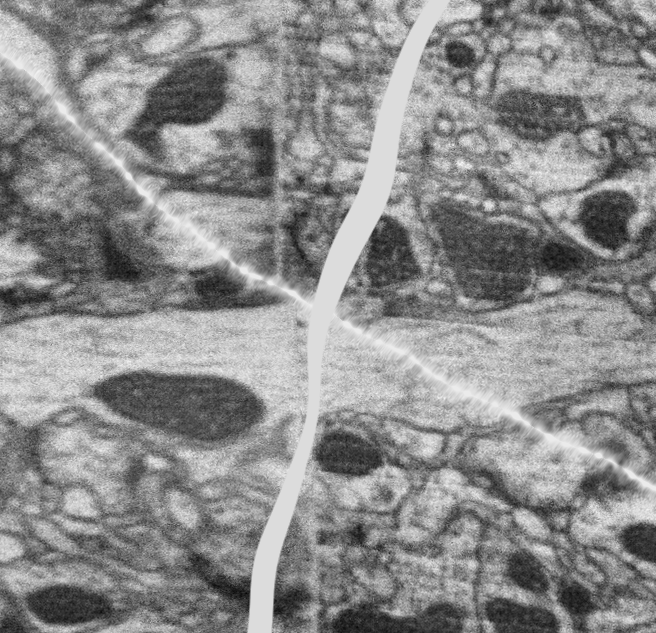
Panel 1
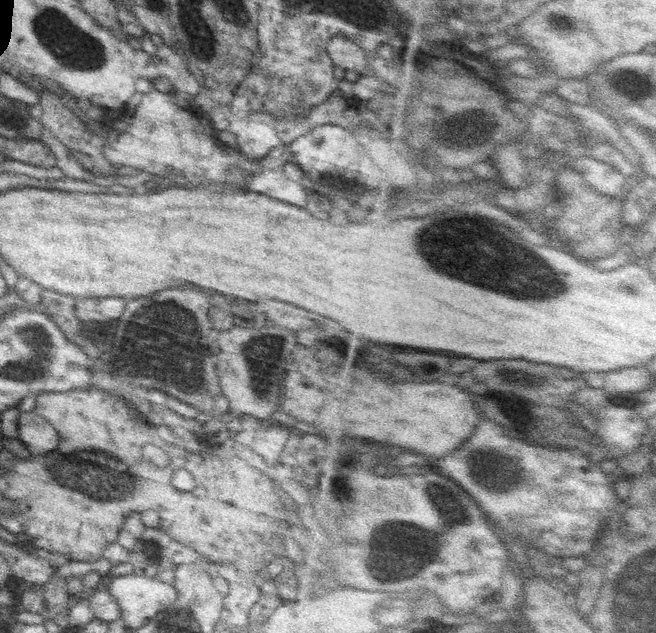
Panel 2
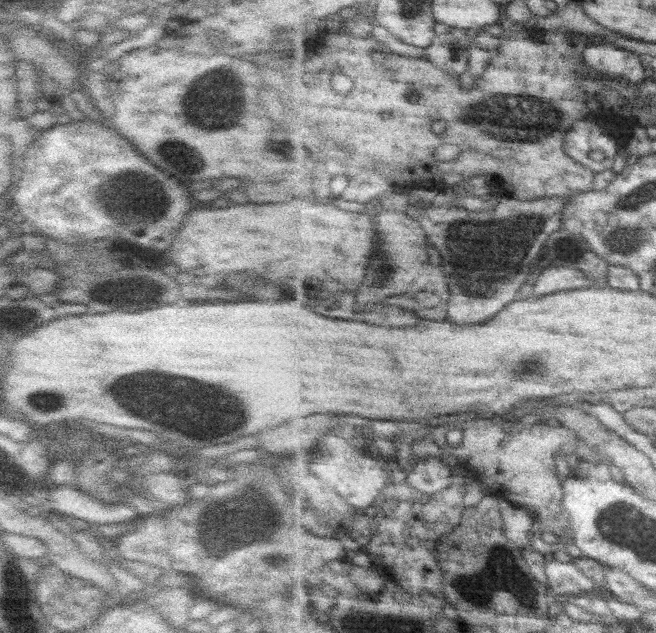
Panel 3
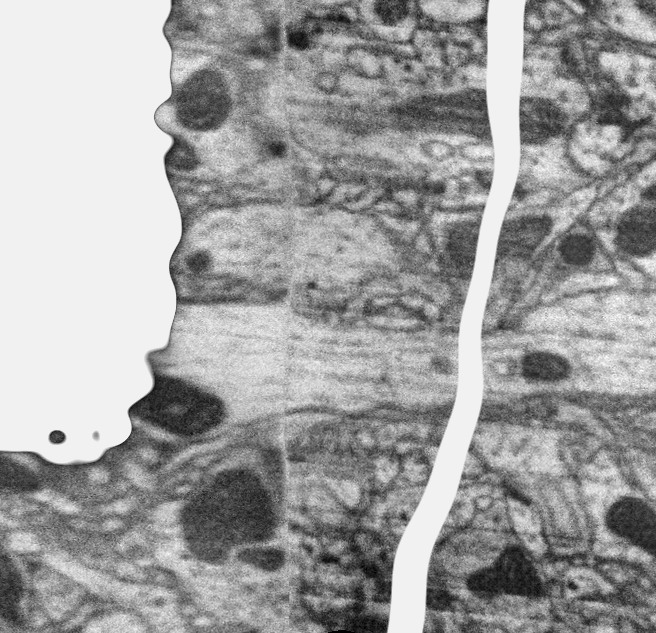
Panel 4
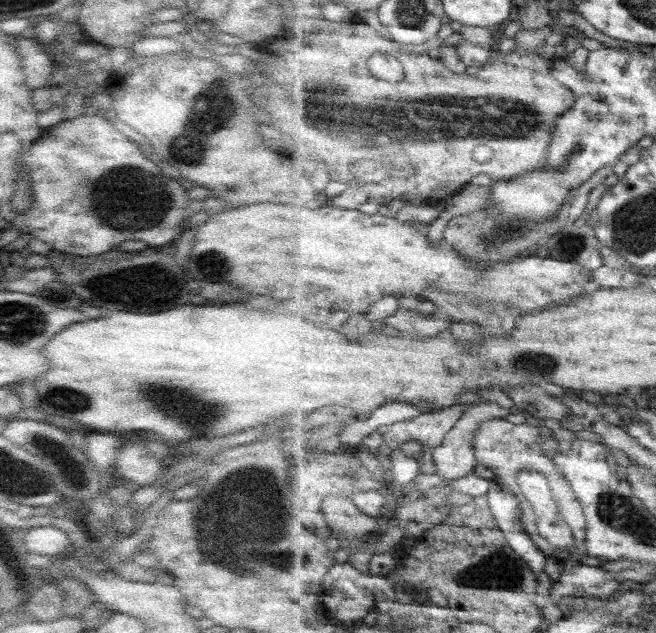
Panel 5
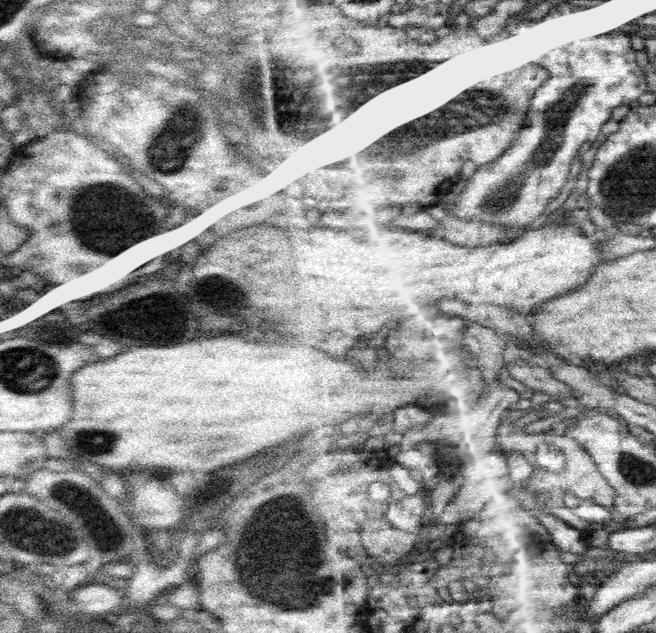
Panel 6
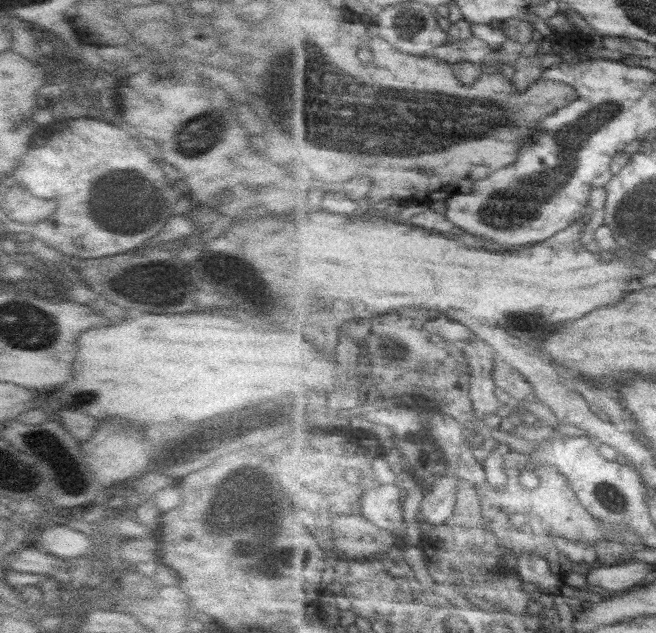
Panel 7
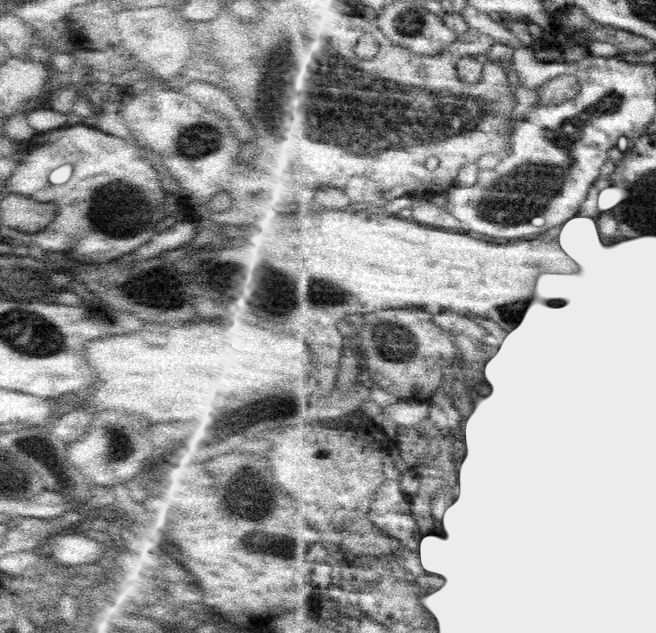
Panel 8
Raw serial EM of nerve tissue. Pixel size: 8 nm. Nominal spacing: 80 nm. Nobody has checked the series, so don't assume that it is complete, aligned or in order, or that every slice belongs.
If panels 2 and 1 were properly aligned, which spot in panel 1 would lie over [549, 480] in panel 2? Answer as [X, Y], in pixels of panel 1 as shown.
[73, 198]

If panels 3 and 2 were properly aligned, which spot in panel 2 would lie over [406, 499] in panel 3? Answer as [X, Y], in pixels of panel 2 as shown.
[287, 122]

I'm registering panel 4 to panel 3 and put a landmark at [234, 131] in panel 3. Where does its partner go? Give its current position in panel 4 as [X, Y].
[224, 129]

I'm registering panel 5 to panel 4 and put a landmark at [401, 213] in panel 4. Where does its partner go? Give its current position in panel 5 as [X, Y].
[412, 215]

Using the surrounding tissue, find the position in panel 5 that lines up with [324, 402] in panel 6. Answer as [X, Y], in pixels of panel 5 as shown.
[307, 380]

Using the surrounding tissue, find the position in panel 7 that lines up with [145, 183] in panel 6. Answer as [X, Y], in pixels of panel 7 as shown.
[166, 168]

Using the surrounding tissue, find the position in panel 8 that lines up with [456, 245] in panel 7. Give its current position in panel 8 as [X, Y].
[459, 239]

